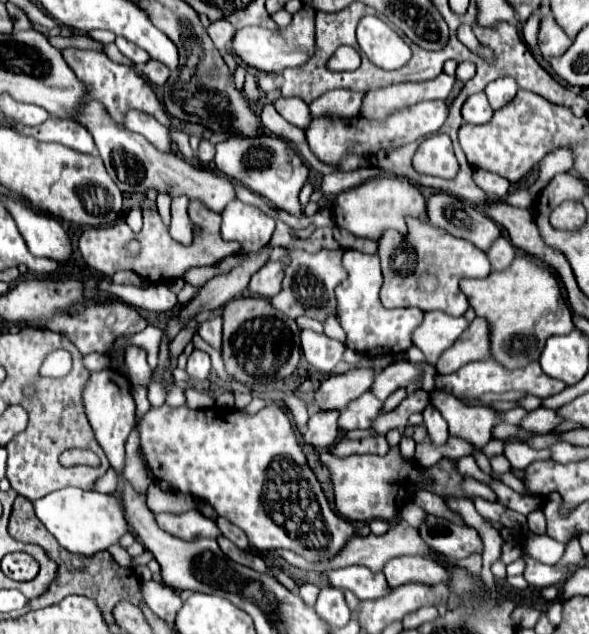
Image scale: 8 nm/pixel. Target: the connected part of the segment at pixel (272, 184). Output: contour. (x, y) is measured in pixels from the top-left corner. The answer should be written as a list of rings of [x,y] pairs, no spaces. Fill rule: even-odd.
[[[257,133],[251,137],[233,137],[225,143],[217,143],[215,165],[229,179],[241,181],[247,189],[265,195],[277,209],[283,209],[295,217],[301,217],[299,191],[309,177],[309,167],[303,163],[295,145],[273,133]]]

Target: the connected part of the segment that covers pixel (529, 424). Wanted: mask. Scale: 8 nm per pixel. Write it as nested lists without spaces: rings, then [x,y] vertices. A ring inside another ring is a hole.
[[[533,409],[529,411],[523,421],[521,421],[521,429],[533,433],[533,435],[543,435],[547,431],[551,431],[555,425],[559,425],[561,419],[557,419],[557,413],[553,409]]]

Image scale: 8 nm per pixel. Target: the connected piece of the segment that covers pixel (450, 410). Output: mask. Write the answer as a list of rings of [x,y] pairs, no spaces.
[[[437,391],[431,401],[447,421],[449,434],[471,441],[475,447],[485,447],[491,439],[491,427],[501,423],[497,411],[489,407],[467,407],[461,399]]]

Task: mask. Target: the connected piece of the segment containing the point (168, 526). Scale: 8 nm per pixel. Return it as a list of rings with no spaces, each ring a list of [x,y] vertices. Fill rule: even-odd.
[[[187,511],[181,515],[159,513],[159,515],[155,515],[155,521],[161,529],[169,531],[171,535],[175,535],[183,541],[195,541],[201,537],[207,537],[207,539],[219,539],[221,537],[221,531],[215,525],[215,521],[207,519],[199,511]]]

